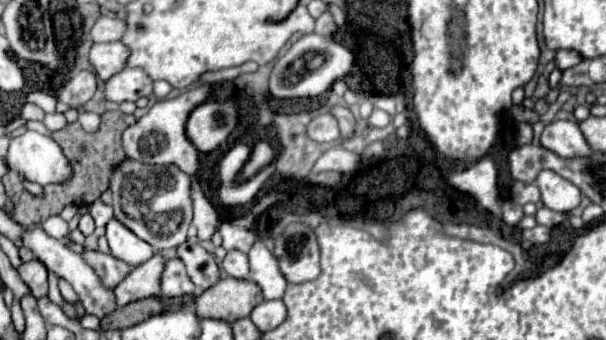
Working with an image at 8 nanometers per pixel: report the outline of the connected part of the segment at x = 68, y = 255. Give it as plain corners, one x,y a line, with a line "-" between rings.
35,228
35,230
27,230
27,232
25,232
23,242
25,242
25,246
27,246
49,270
53,270
59,278
67,280
67,282
73,286
73,290
75,290
77,296
81,298
81,304
83,304
83,308
85,308
87,314
93,314
93,316
97,316
97,318
103,318
103,316
107,316
107,314
111,314
111,312
115,312
115,310
119,308
119,304
115,304
115,292
113,292
113,288
103,288
103,284
99,284
99,276
95,276
95,270
83,260
81,254
73,252
63,240
51,238
51,236
47,236
41,228

